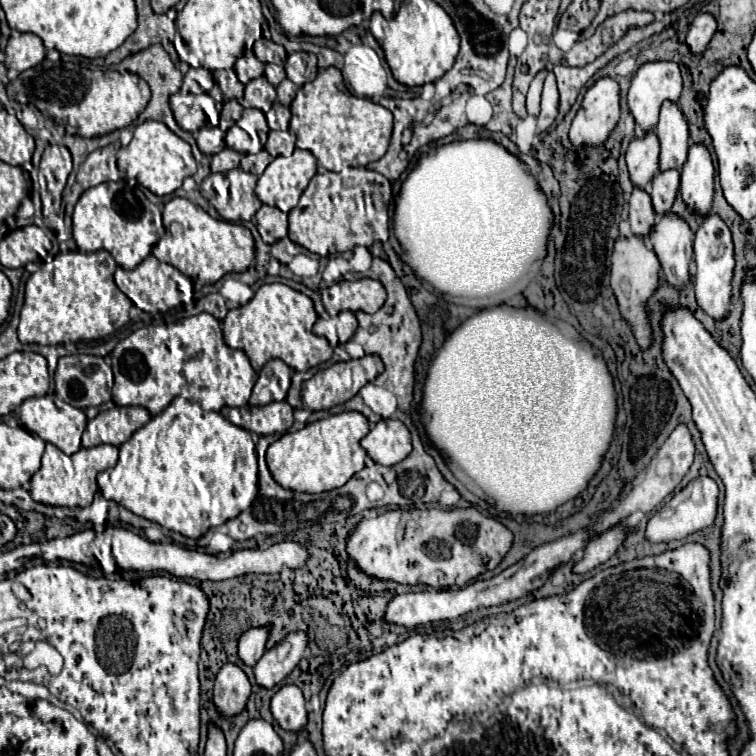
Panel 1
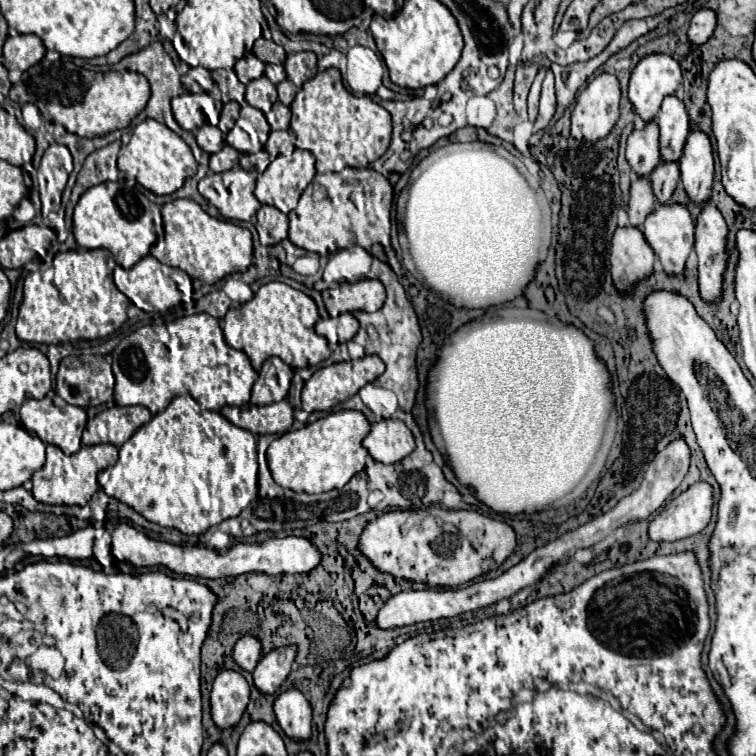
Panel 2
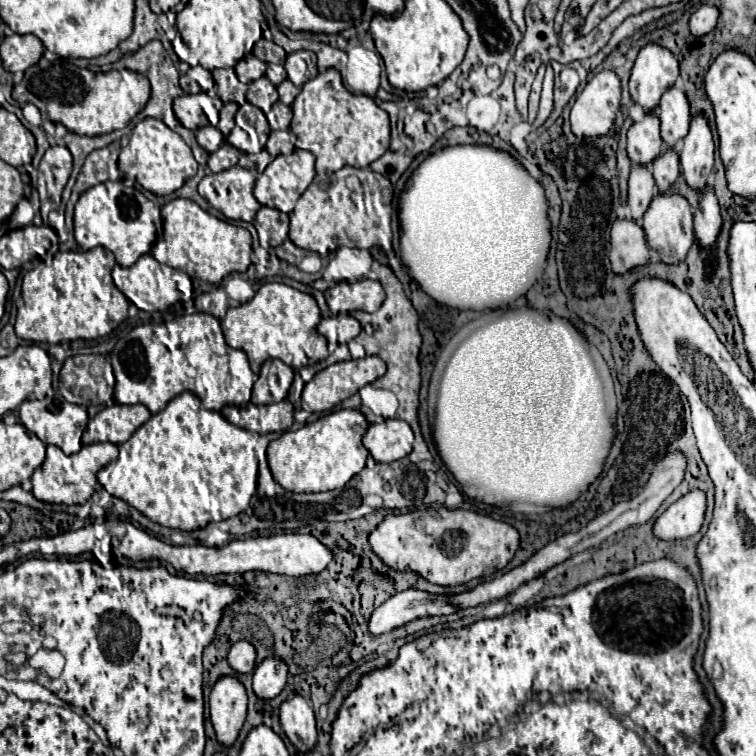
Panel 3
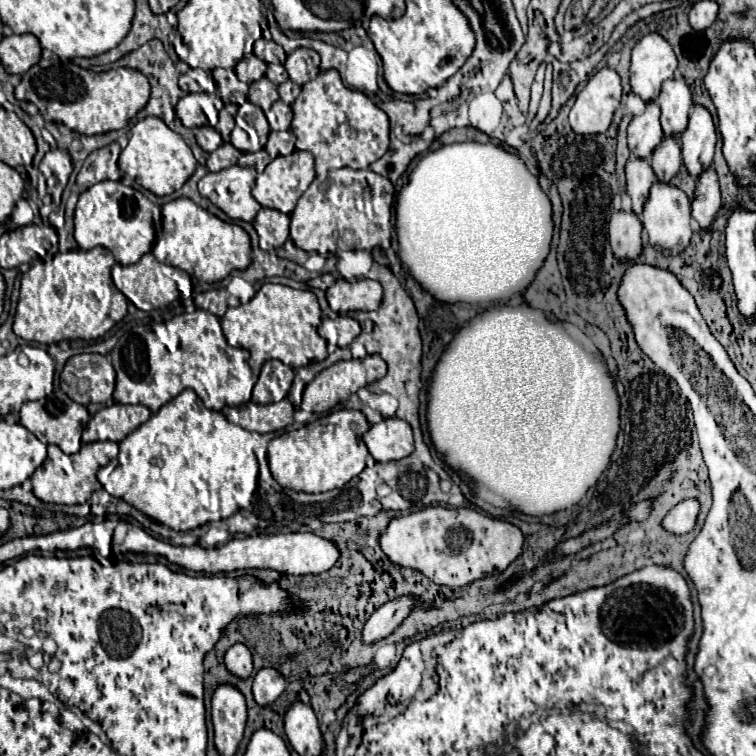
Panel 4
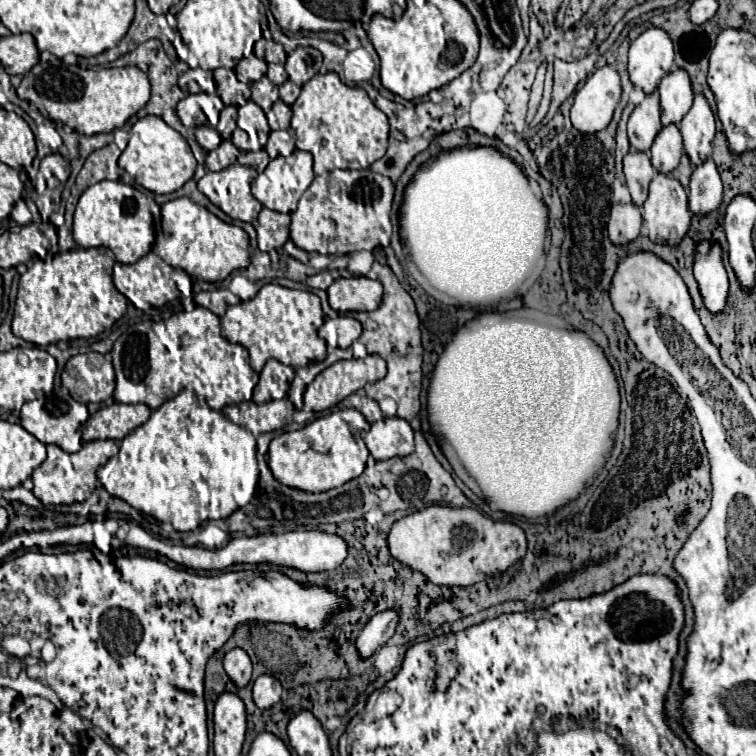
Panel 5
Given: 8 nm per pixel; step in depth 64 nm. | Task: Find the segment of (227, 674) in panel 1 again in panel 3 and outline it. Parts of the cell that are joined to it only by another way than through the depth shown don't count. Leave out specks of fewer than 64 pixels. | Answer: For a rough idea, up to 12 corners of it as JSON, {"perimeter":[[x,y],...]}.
{"perimeter":[[222,676],[210,692],[218,742],[230,746],[246,718],[246,688]]}

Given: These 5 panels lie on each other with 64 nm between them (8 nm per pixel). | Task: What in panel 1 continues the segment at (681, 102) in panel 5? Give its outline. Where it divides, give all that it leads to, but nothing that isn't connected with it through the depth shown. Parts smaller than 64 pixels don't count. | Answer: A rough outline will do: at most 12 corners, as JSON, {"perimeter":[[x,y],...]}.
{"perimeter":[[664,102],[656,126],[660,170],[680,170],[688,156],[688,124]]}

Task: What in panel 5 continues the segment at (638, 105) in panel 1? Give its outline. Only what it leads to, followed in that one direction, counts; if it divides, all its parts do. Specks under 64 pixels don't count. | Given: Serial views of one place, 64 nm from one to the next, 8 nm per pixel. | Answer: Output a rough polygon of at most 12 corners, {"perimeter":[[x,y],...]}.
{"perimeter":[[648,28],[630,44],[634,86],[652,94],[674,70],[670,36]]}

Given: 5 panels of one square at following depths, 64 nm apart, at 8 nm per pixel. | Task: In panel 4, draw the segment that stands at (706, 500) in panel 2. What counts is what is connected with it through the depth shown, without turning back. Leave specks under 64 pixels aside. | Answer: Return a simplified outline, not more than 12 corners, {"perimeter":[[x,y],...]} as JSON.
{"perimeter":[[682,500],[662,520],[662,528],[682,536],[696,528],[700,502]]}

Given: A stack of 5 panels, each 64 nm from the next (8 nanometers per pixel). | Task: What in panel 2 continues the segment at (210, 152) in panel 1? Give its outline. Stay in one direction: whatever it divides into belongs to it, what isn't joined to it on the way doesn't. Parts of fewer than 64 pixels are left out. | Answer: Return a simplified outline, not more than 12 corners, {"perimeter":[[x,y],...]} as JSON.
{"perimeter":[[210,124],[196,130],[198,146],[214,154],[224,146],[224,134]]}

